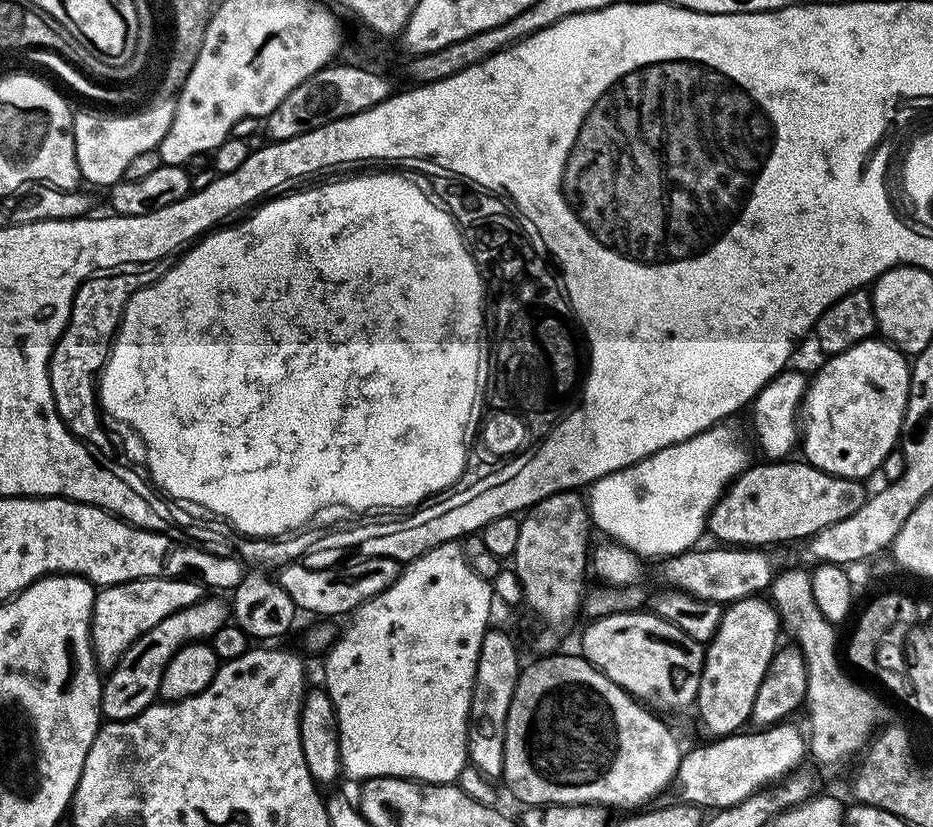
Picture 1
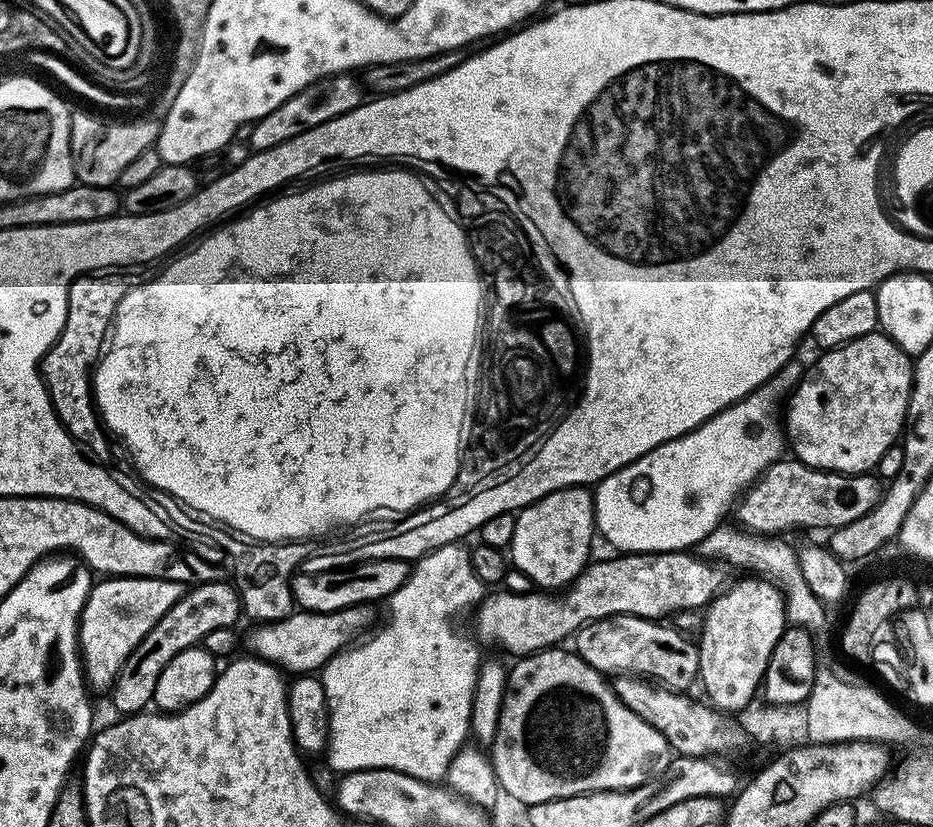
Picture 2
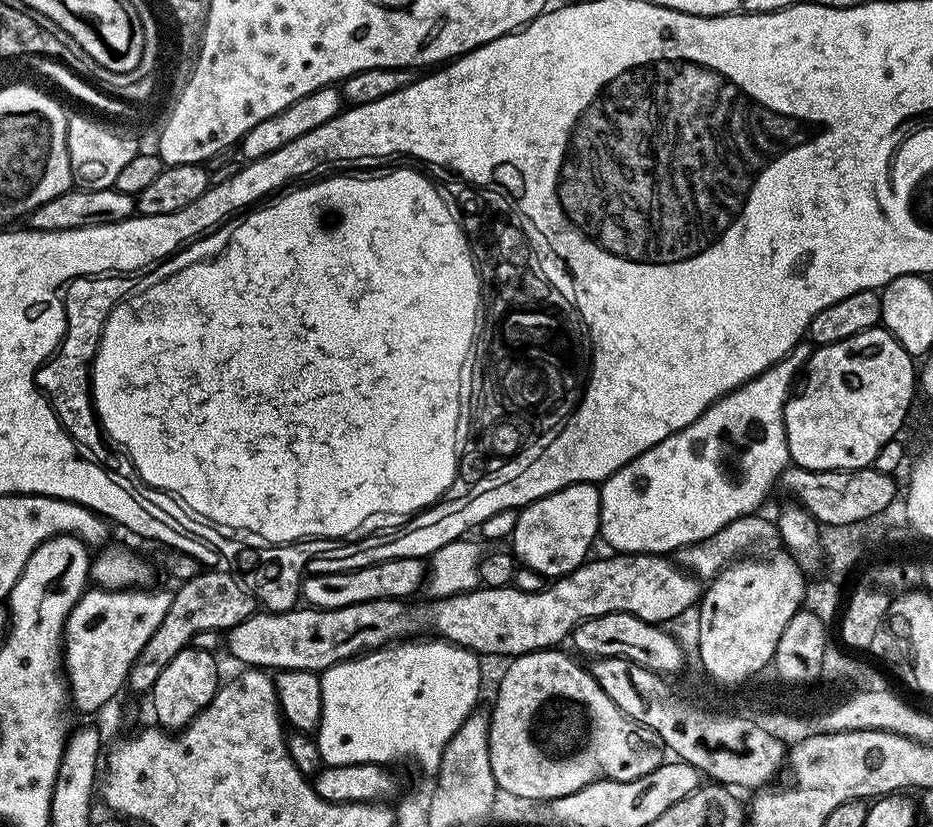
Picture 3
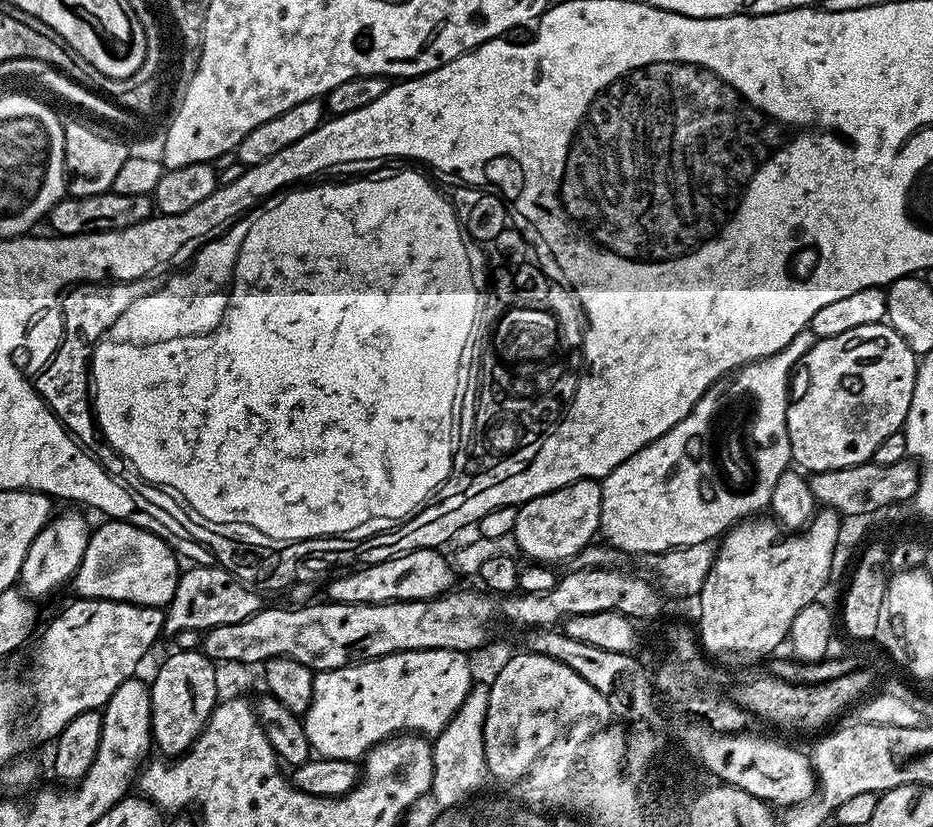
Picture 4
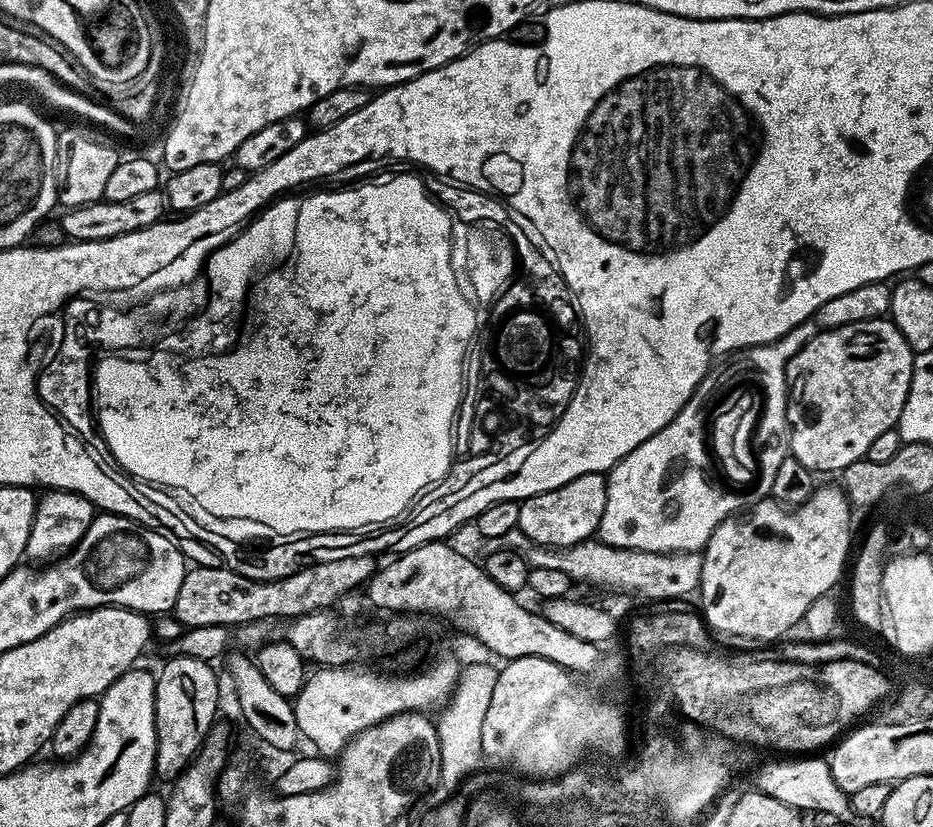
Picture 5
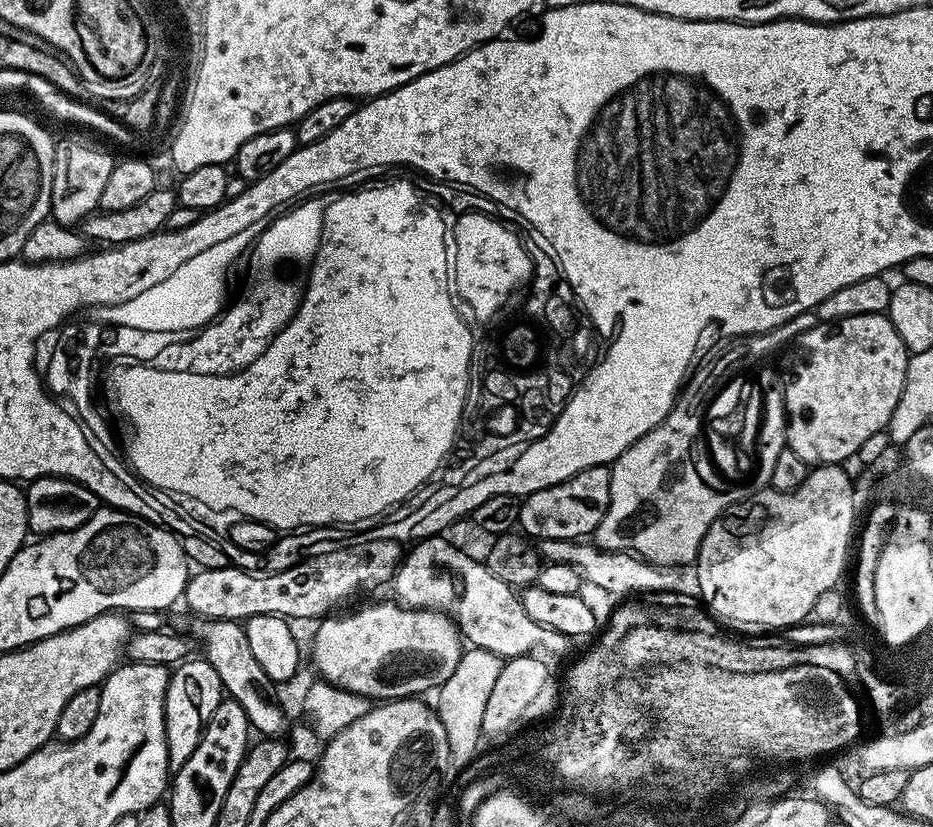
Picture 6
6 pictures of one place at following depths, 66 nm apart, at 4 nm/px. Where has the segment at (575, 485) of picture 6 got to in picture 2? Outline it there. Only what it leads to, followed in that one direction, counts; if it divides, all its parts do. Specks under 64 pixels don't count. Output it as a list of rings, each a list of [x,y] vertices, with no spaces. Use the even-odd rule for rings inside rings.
[[[584,486],[554,490],[516,512],[514,538],[510,545],[511,567],[522,570],[522,574],[526,574],[526,578],[530,578],[537,589],[563,590],[569,584],[575,584],[580,571],[588,567],[592,536],[596,535],[596,501],[593,493]]]

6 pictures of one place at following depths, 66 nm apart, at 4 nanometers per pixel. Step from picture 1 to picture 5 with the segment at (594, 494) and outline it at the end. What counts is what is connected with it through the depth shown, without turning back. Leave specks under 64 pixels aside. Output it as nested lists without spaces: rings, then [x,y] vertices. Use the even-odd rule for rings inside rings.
[[[803,320],[801,324],[794,326],[794,330],[787,332],[781,340],[776,340],[772,344],[759,345],[751,349],[748,355],[737,355],[733,359],[737,359],[733,364],[724,364],[721,368],[716,366],[709,370],[702,378],[700,385],[694,390],[692,397],[686,402],[686,406],[682,406],[680,413],[666,427],[658,430],[658,434],[654,434],[649,440],[642,442],[642,446],[630,450],[630,454],[626,454],[626,458],[622,458],[607,473],[606,510],[602,510],[602,518],[598,529],[599,539],[612,547],[633,548],[635,551],[700,552],[707,546],[710,534],[714,534],[714,530],[725,518],[758,503],[762,499],[771,497],[772,487],[774,486],[774,473],[777,472],[782,458],[789,455],[790,452],[788,443],[788,401],[790,392],[784,389],[784,363],[792,359],[795,361],[804,345],[815,338],[817,331],[818,329],[812,320]]]

